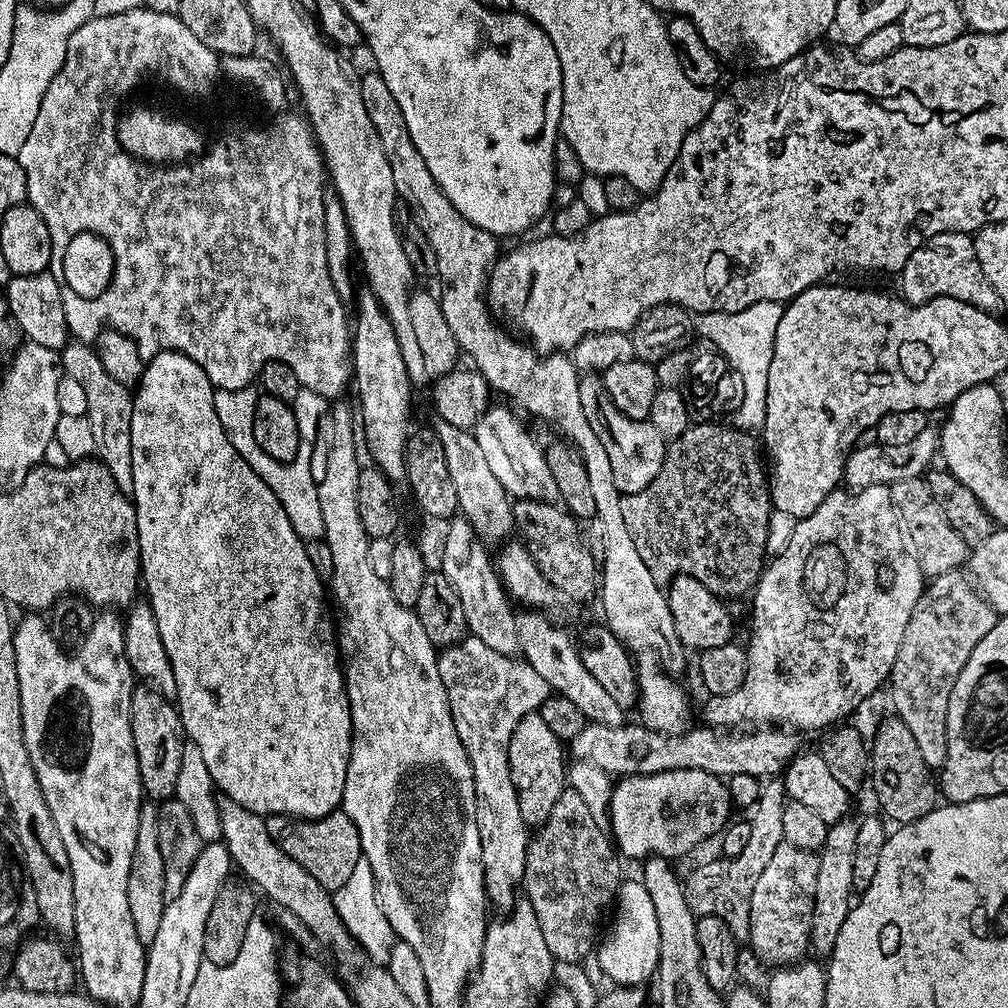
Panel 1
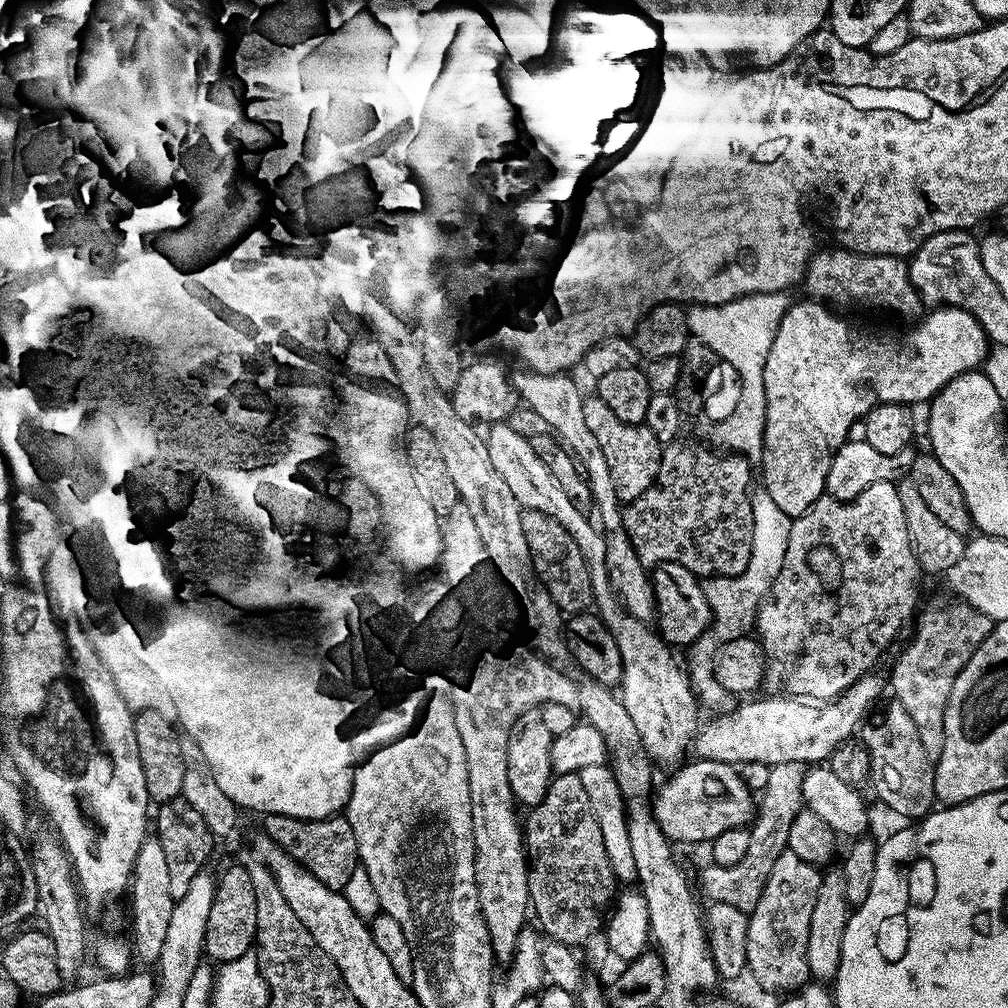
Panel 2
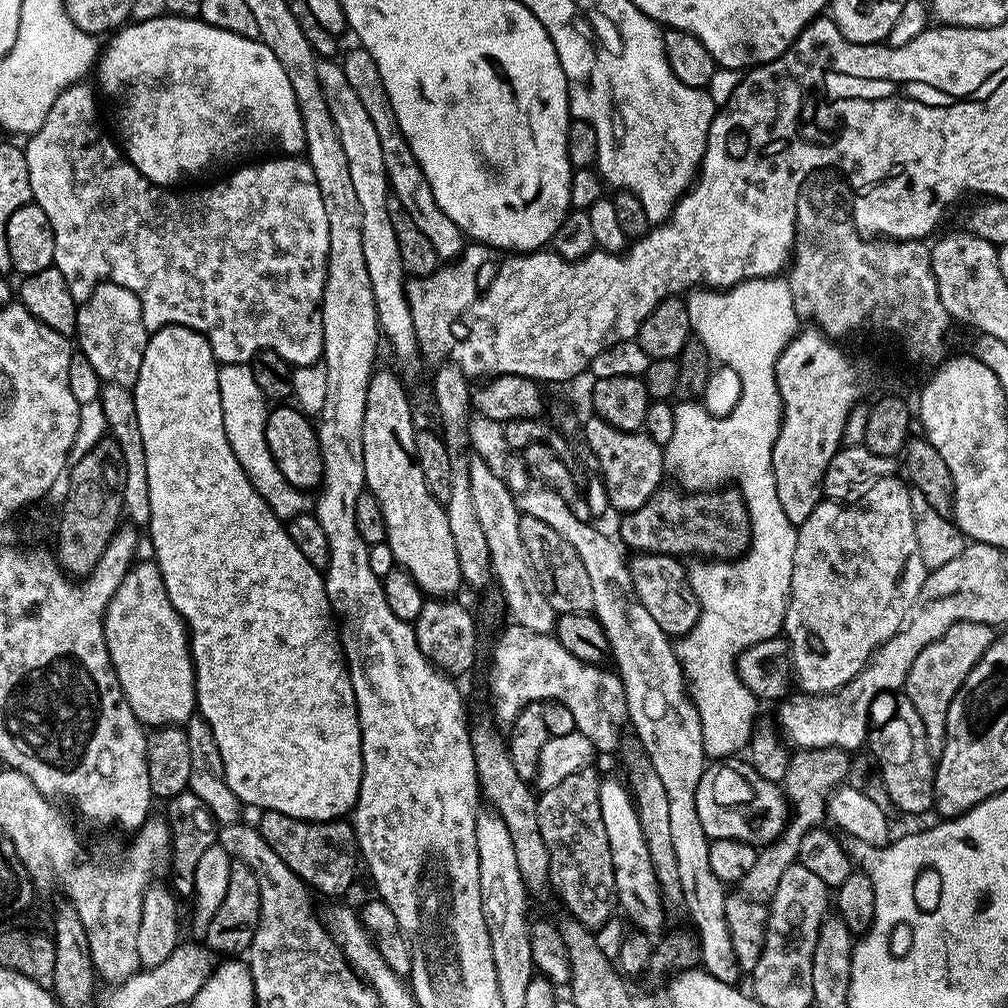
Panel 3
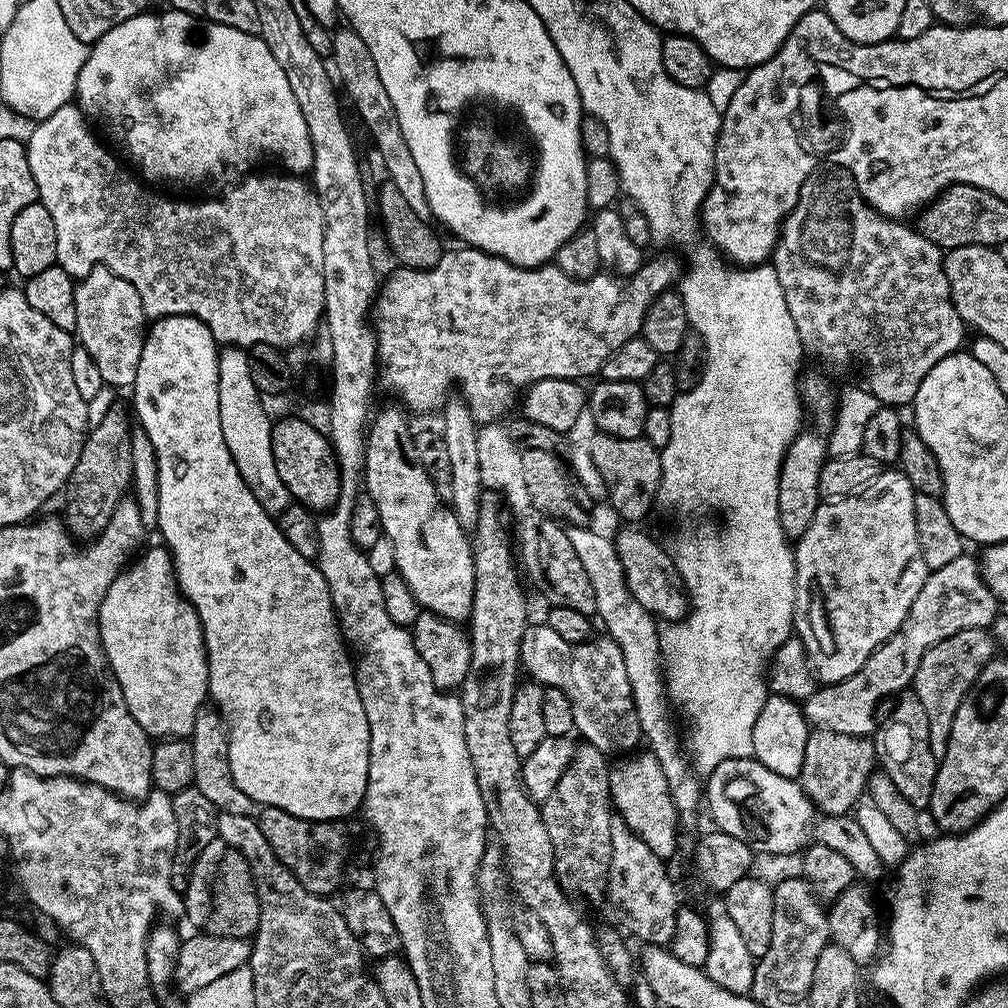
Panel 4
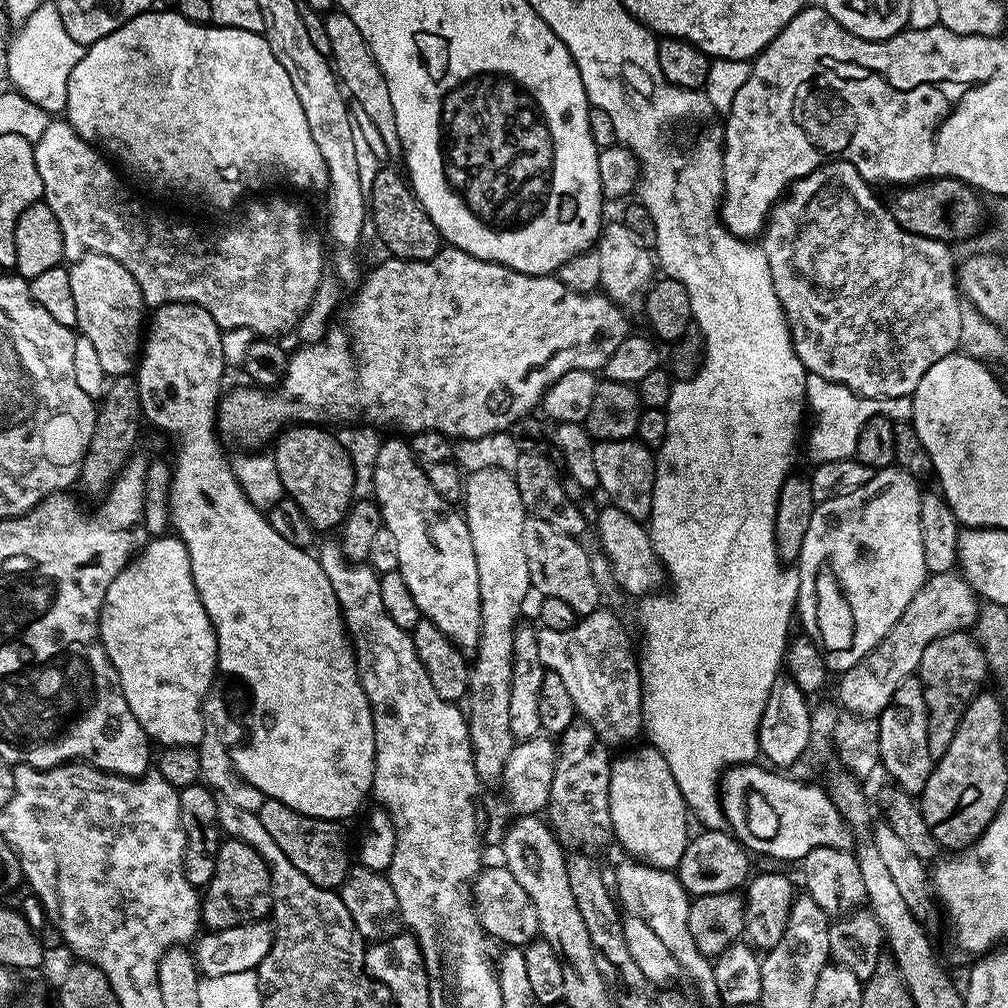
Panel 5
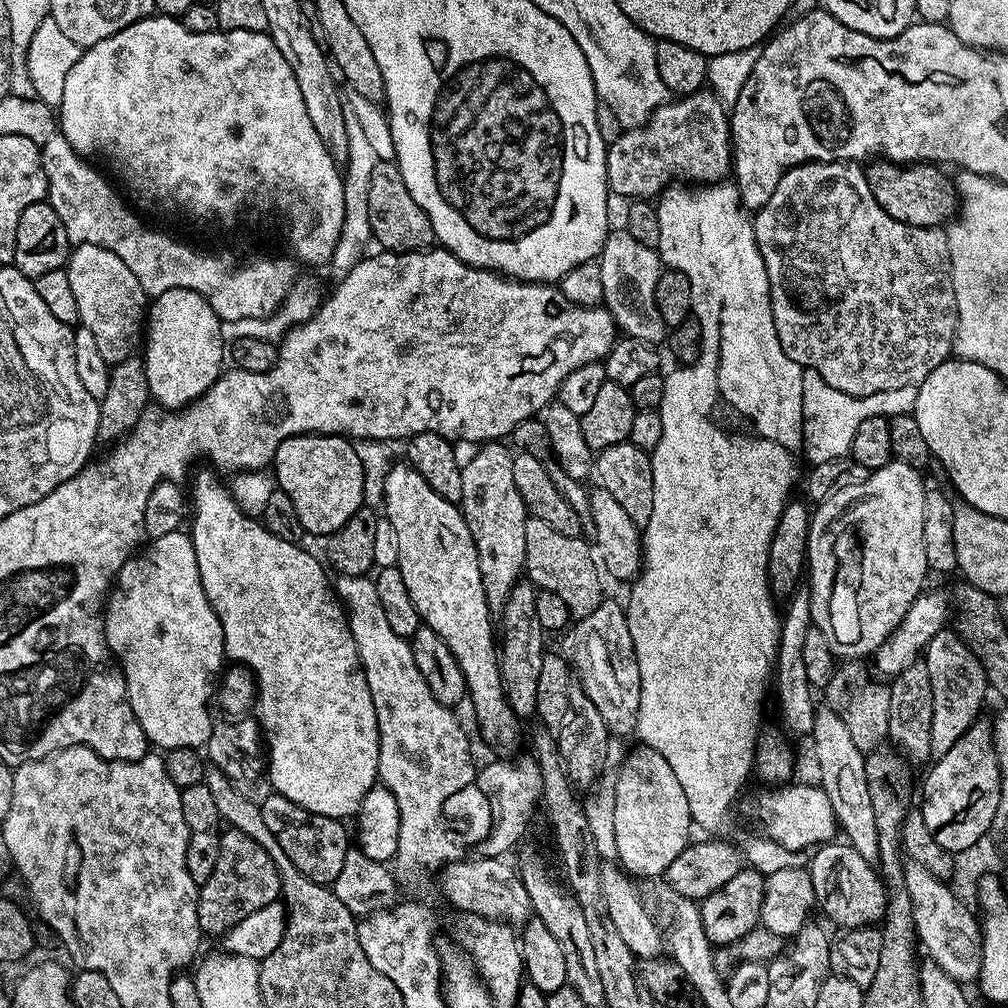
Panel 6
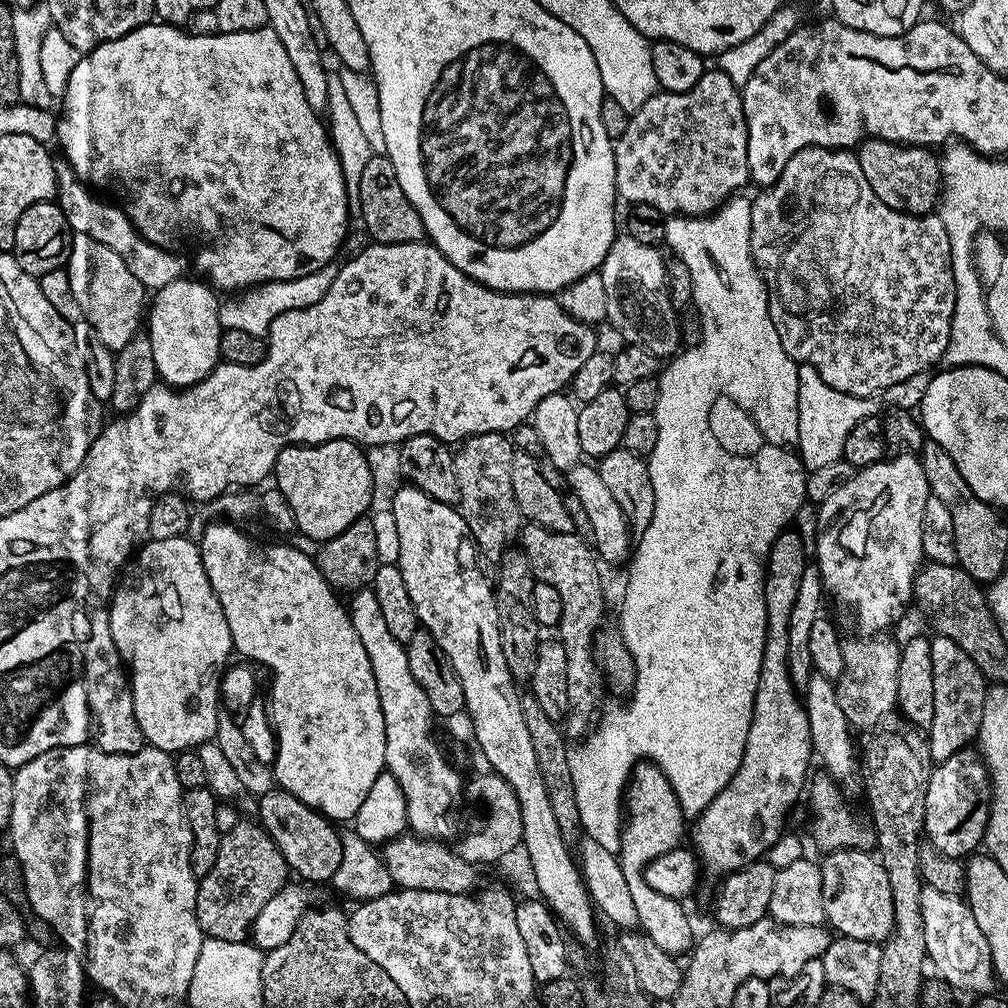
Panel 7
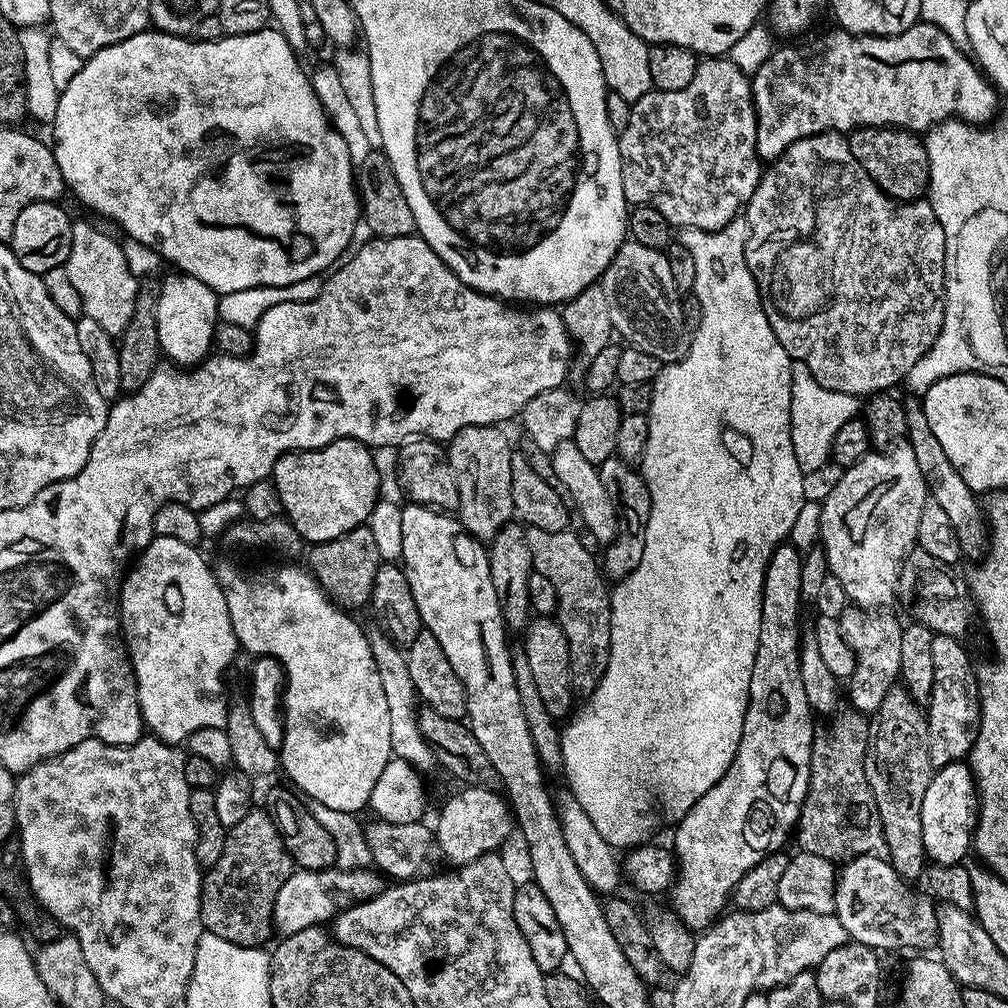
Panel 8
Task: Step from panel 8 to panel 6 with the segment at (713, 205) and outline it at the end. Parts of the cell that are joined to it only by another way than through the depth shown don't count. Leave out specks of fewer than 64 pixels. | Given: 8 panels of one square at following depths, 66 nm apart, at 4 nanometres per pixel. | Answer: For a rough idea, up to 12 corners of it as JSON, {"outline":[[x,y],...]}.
{"outline":[[711,90],[669,99],[607,145],[613,197],[733,171]]}

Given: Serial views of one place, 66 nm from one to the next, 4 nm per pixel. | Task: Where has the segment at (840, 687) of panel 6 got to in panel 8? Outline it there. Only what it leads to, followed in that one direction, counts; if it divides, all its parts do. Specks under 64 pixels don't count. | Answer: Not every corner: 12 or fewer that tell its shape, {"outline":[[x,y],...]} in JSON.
{"outline":[[847,606],[840,629],[856,658],[851,707],[875,714],[897,687],[905,625]]}

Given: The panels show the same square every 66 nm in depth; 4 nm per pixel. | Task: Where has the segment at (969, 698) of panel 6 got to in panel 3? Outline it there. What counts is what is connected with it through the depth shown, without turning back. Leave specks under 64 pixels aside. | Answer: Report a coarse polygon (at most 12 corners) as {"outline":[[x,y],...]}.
{"outline":[[958,622],[930,642],[902,692],[939,758],[954,694],[997,635]]}

